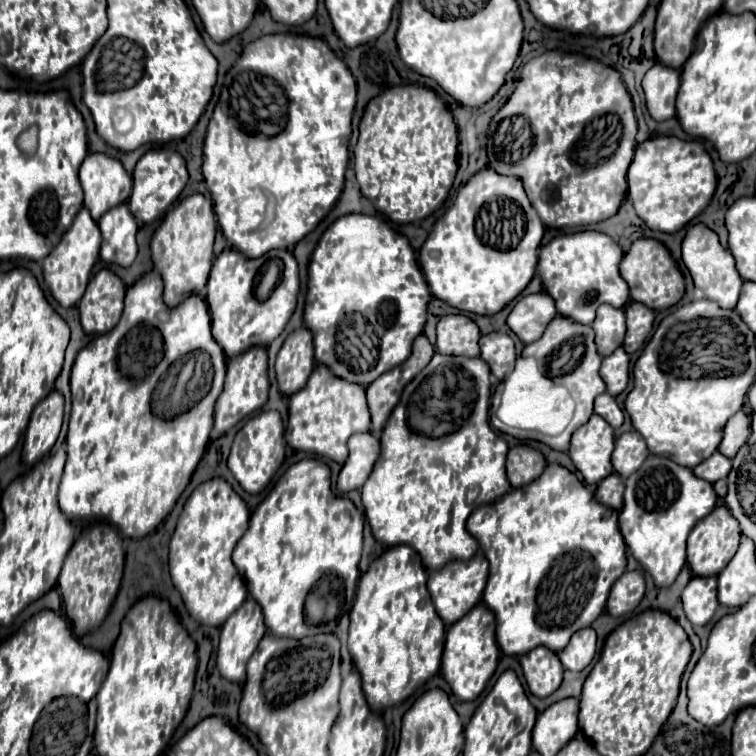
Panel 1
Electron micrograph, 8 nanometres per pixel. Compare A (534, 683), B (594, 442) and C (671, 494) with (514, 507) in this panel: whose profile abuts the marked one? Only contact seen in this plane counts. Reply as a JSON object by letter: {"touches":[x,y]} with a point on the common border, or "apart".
{"A":{"touches":[539,645]},"B":{"touches":[583,480]},"C":{"touches":[621,533]}}

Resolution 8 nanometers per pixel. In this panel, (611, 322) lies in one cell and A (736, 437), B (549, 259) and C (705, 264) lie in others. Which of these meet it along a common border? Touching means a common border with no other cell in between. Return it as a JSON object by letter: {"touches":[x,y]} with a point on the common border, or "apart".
{"A":"apart","B":{"touches":[604,304]},"C":"apart"}

